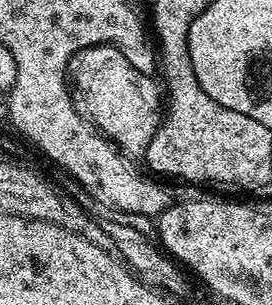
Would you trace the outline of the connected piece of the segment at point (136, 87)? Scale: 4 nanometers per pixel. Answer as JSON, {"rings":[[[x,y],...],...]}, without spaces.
{"rings":[[[100,44],[80,50],[73,56],[70,65],[72,83],[78,87],[85,114],[95,128],[102,128],[103,134],[115,145],[125,158],[143,160],[149,140],[162,122],[162,91],[152,75],[138,69],[127,52],[115,44]]]}

